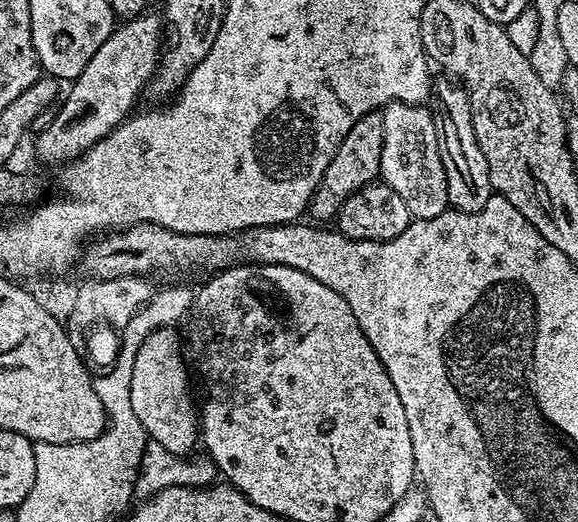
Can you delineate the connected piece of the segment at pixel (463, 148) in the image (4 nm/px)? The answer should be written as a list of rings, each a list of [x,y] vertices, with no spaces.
[[[452,80],[437,81],[434,86],[434,98],[440,101],[438,110],[438,129],[440,132],[440,155],[446,168],[446,188],[448,205],[451,209],[467,214],[486,208],[486,200],[494,193],[490,184],[490,168],[482,148],[478,148],[478,136],[474,136],[474,124],[470,116],[470,100],[464,87]]]

